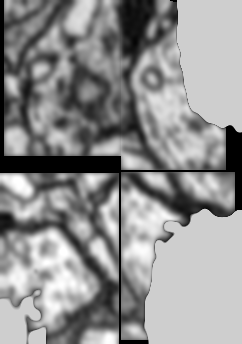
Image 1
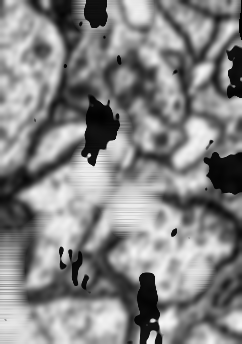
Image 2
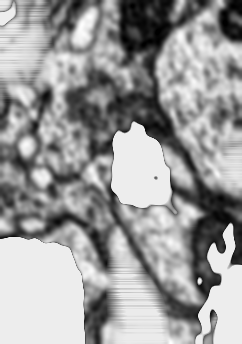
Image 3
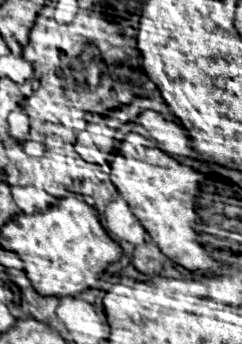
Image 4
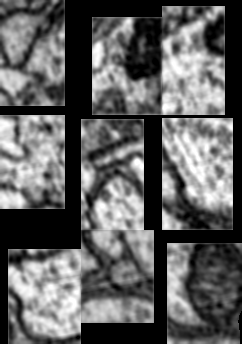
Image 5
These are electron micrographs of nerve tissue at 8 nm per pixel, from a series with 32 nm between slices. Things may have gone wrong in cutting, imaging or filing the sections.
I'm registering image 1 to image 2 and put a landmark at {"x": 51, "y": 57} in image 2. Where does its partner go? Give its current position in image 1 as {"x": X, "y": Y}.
{"x": 143, "y": 86}

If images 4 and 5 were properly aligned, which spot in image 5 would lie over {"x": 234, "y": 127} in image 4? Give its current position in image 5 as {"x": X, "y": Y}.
{"x": 226, "y": 180}

